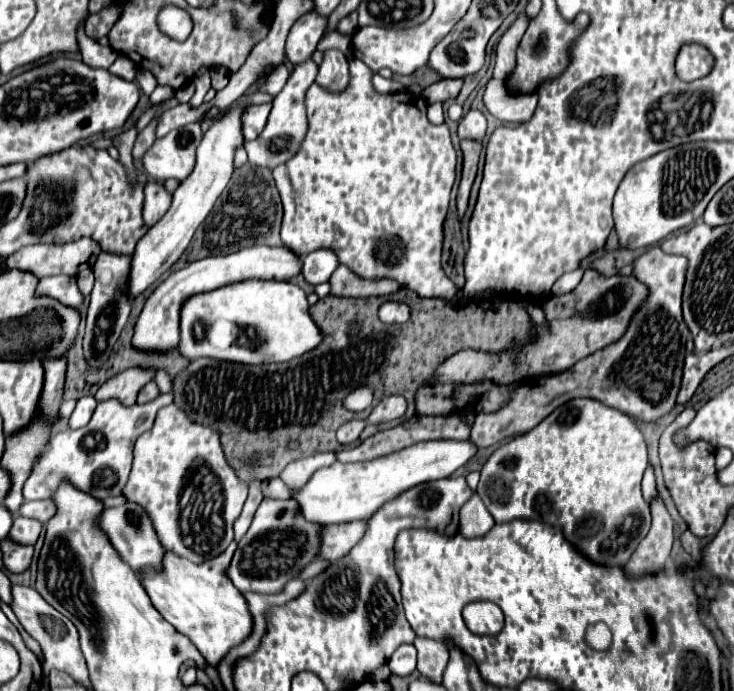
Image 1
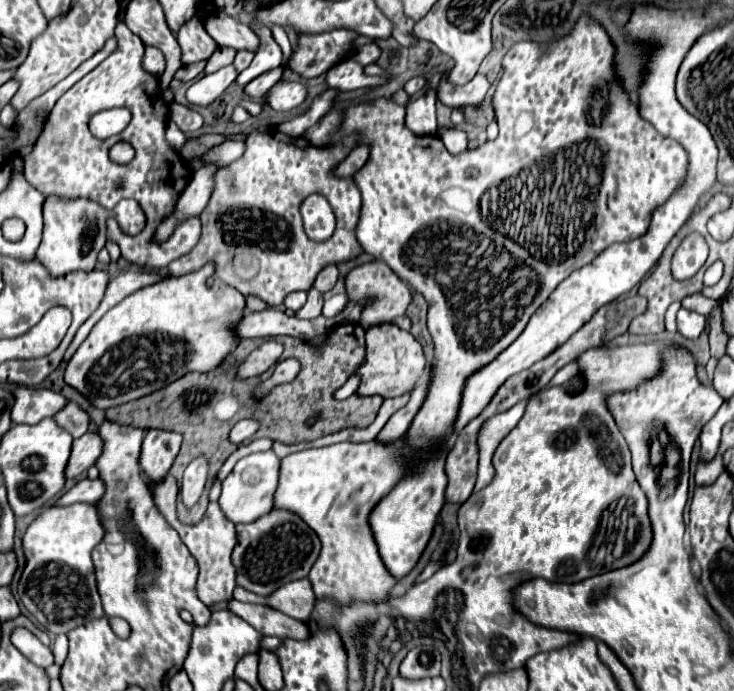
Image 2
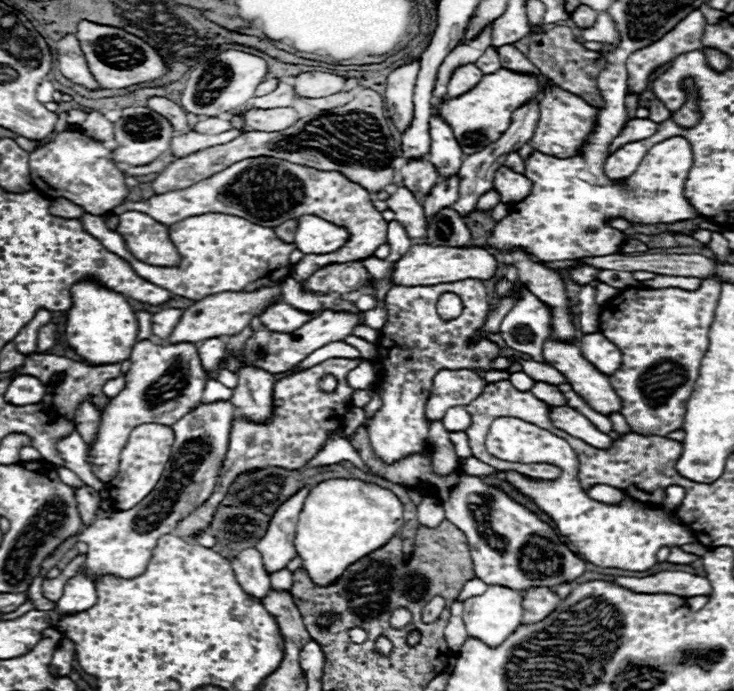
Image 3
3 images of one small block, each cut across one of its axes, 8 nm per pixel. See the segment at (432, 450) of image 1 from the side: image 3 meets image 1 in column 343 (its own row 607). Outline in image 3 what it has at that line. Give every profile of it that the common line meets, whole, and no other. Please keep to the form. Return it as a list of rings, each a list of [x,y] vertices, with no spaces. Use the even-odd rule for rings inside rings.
[[[490,586],[484,594],[464,600],[464,626],[470,638],[478,638],[490,648],[500,646],[522,622],[522,596],[504,586]]]

